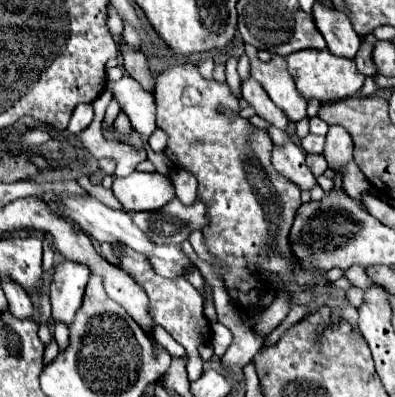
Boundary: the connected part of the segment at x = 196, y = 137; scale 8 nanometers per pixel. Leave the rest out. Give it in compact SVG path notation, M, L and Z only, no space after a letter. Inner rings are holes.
M178 63L178 65L172 65L172 67L164 69L164 71L156 77L154 101L156 101L156 127L162 129L162 131L168 135L168 149L170 149L170 151L174 153L174 157L176 157L176 167L178 167L178 169L184 169L184 171L188 171L188 173L192 173L192 175L198 179L198 201L204 201L204 203L206 203L206 209L208 209L208 211L206 211L208 225L202 227L204 245L206 245L206 251L208 251L208 255L210 255L210 259L212 259L210 265L212 265L212 269L220 275L220 279L222 279L222 283L224 283L224 289L228 291L232 303L234 303L238 309L244 309L244 311L248 311L248 309L262 309L262 307L266 307L266 305L262 303L264 293L272 293L274 299L276 299L280 293L288 293L288 297L290 297L290 307L300 307L300 305L302 305L302 307L308 307L308 315L316 313L320 307L330 307L330 309L332 309L332 321L344 319L344 321L348 321L350 325L356 327L356 325L358 325L358 307L354 307L354 305L348 301L346 291L344 291L344 289L336 289L336 287L326 279L326 273L324 273L324 271L320 271L320 269L316 269L316 271L306 271L306 267L304 267L300 261L296 261L296 257L292 255L292 249L290 249L290 243L288 243L288 235L290 235L290 227L292 227L294 215L296 215L296 211L298 211L298 207L300 207L300 203L302 203L302 201L300 201L300 189L298 189L294 183L288 183L288 179L284 179L282 175L276 175L276 169L272 167L272 161L270 161L270 159L272 159L272 147L274 147L274 143L272 143L268 131L258 129L258 127L254 127L248 119L240 117L238 97L230 91L228 83L218 83L218 81L214 81L214 79L204 79L204 77L200 75L200 71L198 71L196 65ZM220 105L224 107L224 111L218 111Z

